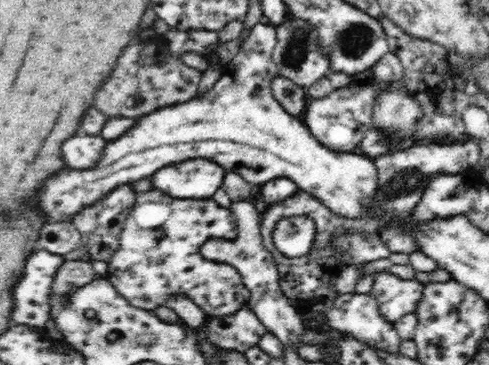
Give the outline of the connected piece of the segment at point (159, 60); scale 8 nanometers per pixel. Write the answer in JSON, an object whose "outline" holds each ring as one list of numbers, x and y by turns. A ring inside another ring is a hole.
{"outline":[[156,43,126,47,112,77,94,95,94,107,110,118,141,118,166,106,190,101,199,95,202,72,189,68,182,60,167,57]]}

